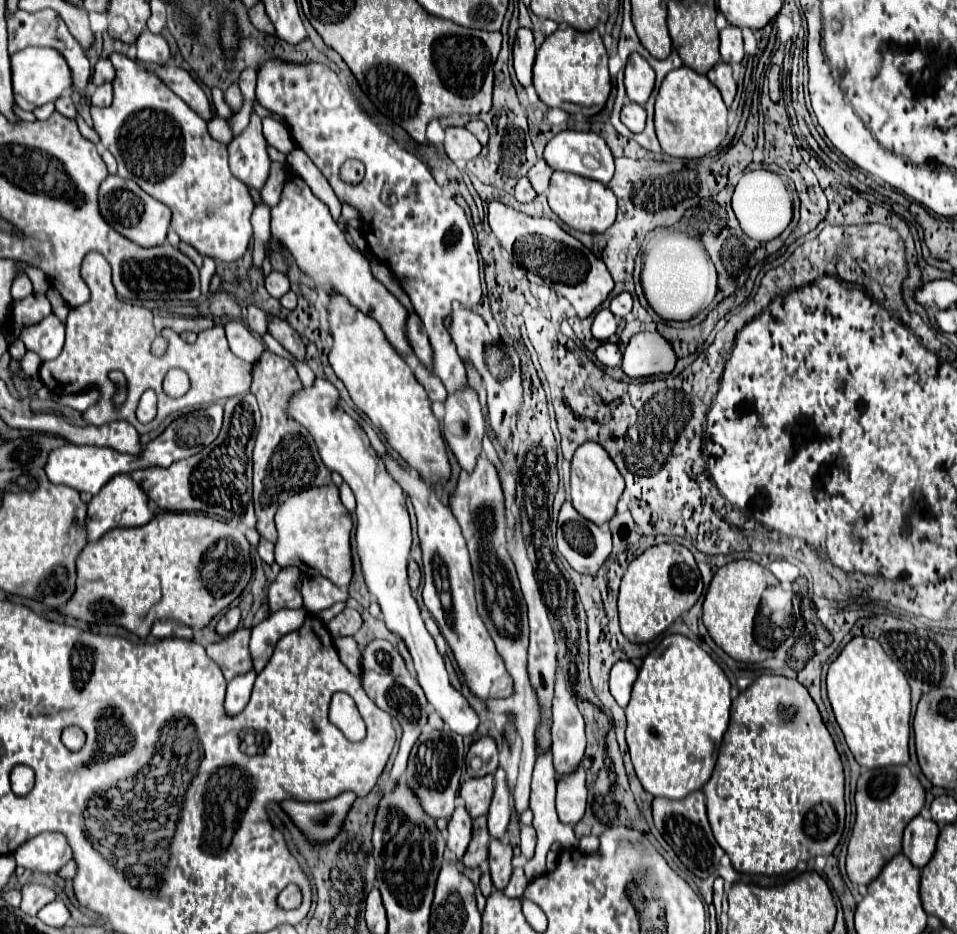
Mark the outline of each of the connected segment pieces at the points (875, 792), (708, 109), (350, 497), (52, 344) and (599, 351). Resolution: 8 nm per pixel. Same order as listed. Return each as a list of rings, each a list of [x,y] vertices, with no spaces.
[[[884,766],[862,770],[856,784],[856,822],[848,842],[846,872],[854,884],[870,884],[882,866],[902,850],[902,832],[906,824],[920,814],[924,806],[924,788],[906,766]]]
[[[680,66],[680,70],[672,70],[672,74],[668,74],[660,86],[656,96],[654,126],[660,146],[668,156],[702,158],[710,150],[718,148],[726,136],[726,106],[718,88],[708,82],[704,74],[698,74],[688,66]]]
[[[346,482],[340,486],[340,498],[342,498],[342,504],[346,506],[346,510],[352,514],[356,508],[356,500],[354,500],[354,494]]]
[[[46,316],[42,322],[24,328],[20,340],[26,350],[32,350],[40,356],[40,360],[52,360],[62,352],[64,346],[66,324],[58,316]]]
[[[602,342],[596,348],[596,358],[604,366],[620,366],[622,364],[622,352],[620,352],[618,344],[614,344],[614,342]]]

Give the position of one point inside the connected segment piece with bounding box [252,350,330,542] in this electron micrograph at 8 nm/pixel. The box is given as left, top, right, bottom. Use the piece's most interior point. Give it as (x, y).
(286, 461)

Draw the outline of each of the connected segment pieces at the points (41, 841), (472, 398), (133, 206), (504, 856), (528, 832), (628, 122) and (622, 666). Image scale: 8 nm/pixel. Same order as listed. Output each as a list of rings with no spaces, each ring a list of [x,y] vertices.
[[[44,832],[32,838],[32,842],[20,846],[20,850],[14,852],[16,864],[54,874],[58,872],[68,860],[72,860],[72,848],[64,834],[60,832]]]
[[[466,386],[456,394],[448,394],[444,416],[444,440],[464,470],[472,470],[478,454],[482,454],[484,414],[474,388]]]
[[[118,174],[108,176],[100,184],[100,190],[98,190],[98,206],[100,206],[102,218],[124,238],[128,238],[144,248],[164,244],[166,232],[168,232],[168,222],[170,222],[170,210],[166,204],[158,202],[156,198],[152,198],[150,194],[140,190],[140,186],[136,182],[124,180]]]
[[[492,838],[490,840],[490,874],[492,874],[492,882],[498,890],[504,890],[510,882],[512,876],[512,846],[504,844],[502,840]]]
[[[522,826],[522,832],[520,832],[520,838],[522,838],[522,854],[526,858],[532,858],[534,856],[534,846],[536,846],[536,832],[532,826]]]
[[[624,102],[622,106],[622,112],[620,112],[620,120],[622,124],[632,130],[632,132],[640,132],[644,130],[644,122],[646,122],[646,112],[640,104],[634,104],[634,102]]]
[[[620,660],[612,666],[608,684],[610,684],[610,694],[614,696],[620,708],[626,708],[636,676],[638,676],[638,668],[630,660]]]

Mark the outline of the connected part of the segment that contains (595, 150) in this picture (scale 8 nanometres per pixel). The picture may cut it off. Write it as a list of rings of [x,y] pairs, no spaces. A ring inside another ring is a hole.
[[[564,130],[560,134],[556,134],[544,150],[544,158],[546,162],[560,172],[572,172],[584,178],[592,178],[602,182],[604,186],[612,180],[614,176],[614,158],[610,148],[606,146],[606,142],[594,134],[594,132],[576,132],[576,130]]]

